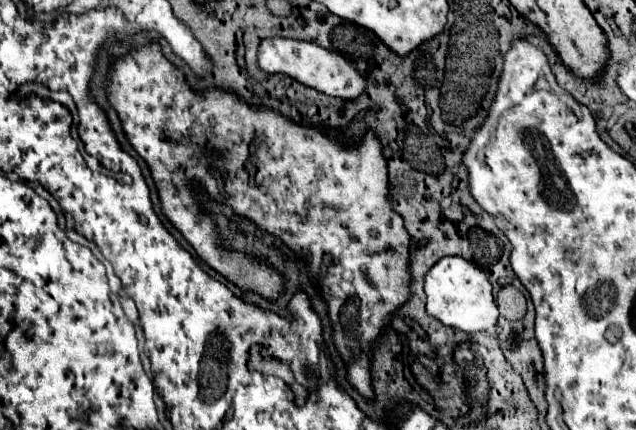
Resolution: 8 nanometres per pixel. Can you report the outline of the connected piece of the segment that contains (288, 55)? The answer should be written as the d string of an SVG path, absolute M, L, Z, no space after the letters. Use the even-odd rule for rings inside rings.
M282 37L264 39L260 43L258 65L266 73L284 73L300 83L306 83L312 89L318 89L320 93L340 97L340 99L356 99L366 89L366 79L352 61L310 41L296 41L296 39L282 39Z

